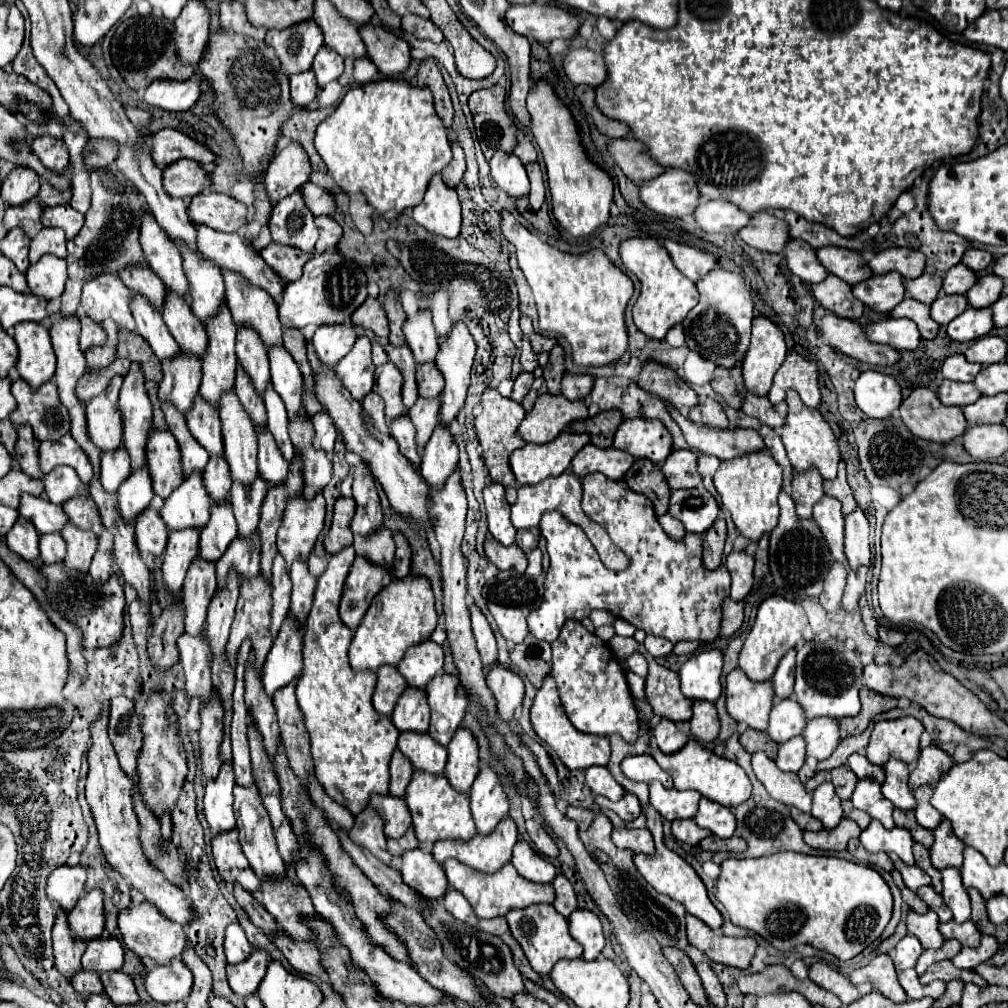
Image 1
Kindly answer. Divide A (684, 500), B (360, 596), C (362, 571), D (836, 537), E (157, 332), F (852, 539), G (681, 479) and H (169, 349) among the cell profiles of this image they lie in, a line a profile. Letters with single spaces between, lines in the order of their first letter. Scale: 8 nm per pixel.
A
B C
D
E H
F
G

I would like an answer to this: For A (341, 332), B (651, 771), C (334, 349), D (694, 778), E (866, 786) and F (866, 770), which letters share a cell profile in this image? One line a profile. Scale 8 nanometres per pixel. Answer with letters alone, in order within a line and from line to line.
A C
B
D
E
F

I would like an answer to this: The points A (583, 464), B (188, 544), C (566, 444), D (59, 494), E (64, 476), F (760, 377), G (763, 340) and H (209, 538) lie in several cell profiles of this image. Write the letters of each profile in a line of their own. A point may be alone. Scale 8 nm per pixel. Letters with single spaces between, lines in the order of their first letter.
A
B
C
D E
F G
H

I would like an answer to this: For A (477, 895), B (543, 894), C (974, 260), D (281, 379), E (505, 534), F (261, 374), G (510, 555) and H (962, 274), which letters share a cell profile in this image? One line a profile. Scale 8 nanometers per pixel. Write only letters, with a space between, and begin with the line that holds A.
A B
C
D
E
F
G
H

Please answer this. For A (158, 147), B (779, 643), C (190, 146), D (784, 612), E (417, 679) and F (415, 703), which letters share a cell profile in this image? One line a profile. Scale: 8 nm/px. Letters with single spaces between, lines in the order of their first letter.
A C
B D
E
F

